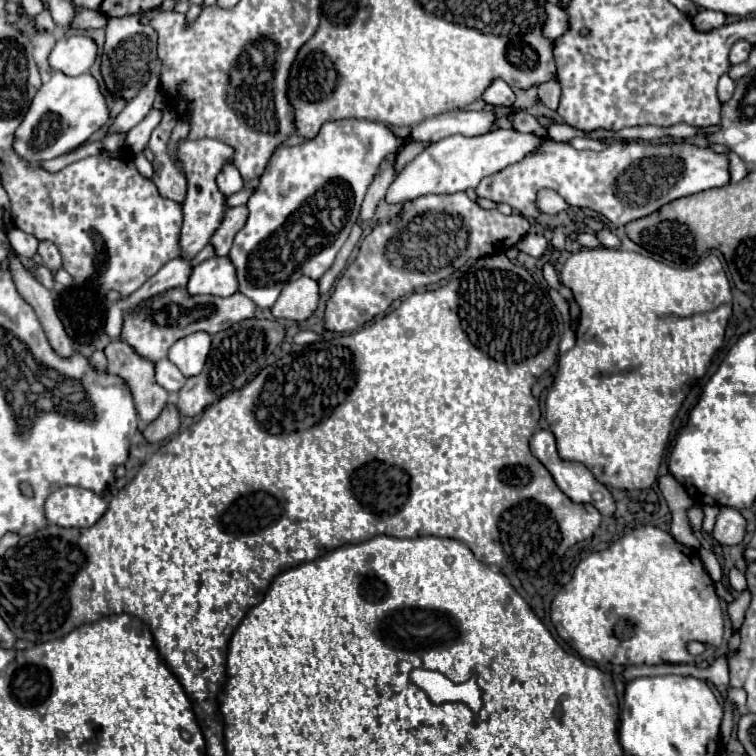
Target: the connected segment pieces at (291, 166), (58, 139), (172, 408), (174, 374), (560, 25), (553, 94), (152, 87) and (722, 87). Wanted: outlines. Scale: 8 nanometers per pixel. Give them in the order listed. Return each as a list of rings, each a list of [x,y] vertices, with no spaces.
[[[335,120],[323,124],[315,138],[305,140],[299,146],[277,148],[261,176],[257,192],[247,202],[247,224],[237,232],[229,252],[231,262],[237,268],[239,292],[251,298],[259,308],[271,308],[289,280],[297,280],[299,276],[319,280],[331,268],[339,248],[351,232],[351,224],[357,222],[363,196],[375,176],[375,168],[387,152],[399,152],[401,144],[403,140],[397,138],[383,122]]]
[[[53,72],[53,76],[37,90],[27,116],[15,132],[15,150],[25,160],[51,160],[67,154],[89,140],[99,128],[109,120],[107,100],[95,76],[89,72],[79,76],[67,76],[63,72]]]
[[[171,402],[163,408],[163,412],[159,414],[159,418],[155,422],[151,422],[145,430],[143,430],[143,438],[151,444],[163,442],[169,436],[173,436],[181,426],[181,414],[177,410],[177,406]]]
[[[163,358],[163,360],[155,362],[155,380],[167,392],[177,394],[183,388],[183,384],[185,384],[187,378],[179,372],[179,368],[173,362],[169,362],[167,358]]]
[[[551,2],[545,4],[545,12],[547,12],[547,18],[545,18],[545,24],[543,24],[543,36],[555,40],[567,30],[567,14]]]
[[[549,80],[537,86],[539,88],[539,98],[543,100],[543,104],[551,110],[555,110],[559,106],[559,82],[557,80]]]
[[[153,72],[149,82],[139,90],[139,94],[135,98],[131,98],[127,102],[123,112],[115,118],[115,124],[111,126],[111,130],[129,132],[135,124],[139,124],[149,114],[153,100],[157,96],[157,88],[159,88],[159,72]]]
[[[723,74],[719,78],[719,84],[717,84],[717,96],[719,96],[719,100],[721,102],[723,100],[729,100],[733,96],[733,90],[735,90],[735,82],[727,74]]]

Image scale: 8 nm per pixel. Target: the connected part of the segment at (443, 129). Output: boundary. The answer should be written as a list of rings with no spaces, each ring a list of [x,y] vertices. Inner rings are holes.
[[[451,110],[423,120],[413,128],[411,138],[417,142],[439,142],[441,138],[461,134],[461,136],[483,136],[497,124],[495,112],[467,112]]]

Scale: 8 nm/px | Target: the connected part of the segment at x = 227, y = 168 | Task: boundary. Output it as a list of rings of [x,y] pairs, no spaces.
[[[225,164],[223,170],[217,176],[217,184],[219,184],[219,190],[225,196],[231,196],[231,194],[239,192],[243,188],[243,178],[241,178],[237,166],[235,164]]]

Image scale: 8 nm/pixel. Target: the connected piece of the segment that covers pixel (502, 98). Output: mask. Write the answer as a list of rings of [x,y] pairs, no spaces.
[[[493,80],[491,86],[483,92],[483,100],[491,106],[505,106],[505,108],[511,108],[513,102],[515,102],[515,94],[513,94],[513,88],[503,82],[503,80]]]

